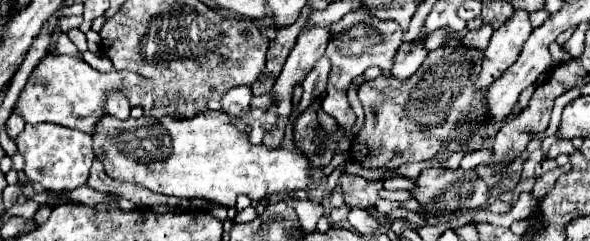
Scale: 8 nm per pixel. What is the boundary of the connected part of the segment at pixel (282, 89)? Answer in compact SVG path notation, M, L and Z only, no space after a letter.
M311 26L311 28L301 30L301 34L299 34L299 38L297 38L297 42L295 42L295 48L291 50L291 54L289 54L289 58L287 58L287 62L285 62L285 66L283 66L283 70L281 70L277 82L275 82L275 86L273 86L273 100L277 100L277 116L279 116L279 122L277 122L277 126L265 136L265 140L263 140L263 144L265 144L267 148L279 148L279 144L281 144L281 140L283 140L285 126L287 126L289 116L291 116L291 110L293 110L293 106L291 106L293 86L295 86L297 82L301 82L301 80L305 78L305 74L309 72L309 68L313 68L313 64L317 62L317 58L321 58L321 56L325 54L325 48L327 48L329 40L331 40L331 30L329 30L329 26Z

